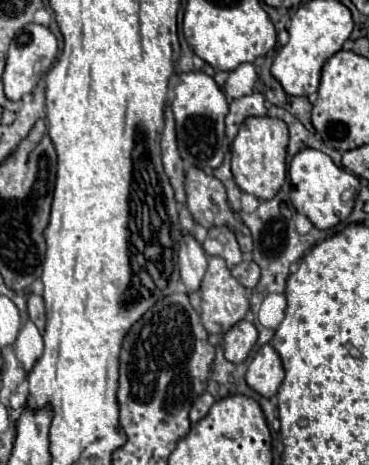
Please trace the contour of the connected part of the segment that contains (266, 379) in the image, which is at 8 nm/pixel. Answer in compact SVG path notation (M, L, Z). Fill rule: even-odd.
M272 344L262 346L248 366L246 382L258 394L272 398L284 380L284 368L278 352Z

